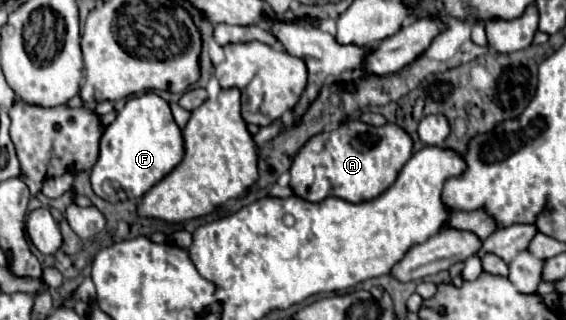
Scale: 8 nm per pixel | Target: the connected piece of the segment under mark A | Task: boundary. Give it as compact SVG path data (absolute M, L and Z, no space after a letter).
M349 120L335 130L319 132L313 138L307 140L307 144L297 152L291 164L291 190L295 196L307 200L307 202L321 202L327 196L337 196L347 202L365 202L373 200L379 194L383 194L399 176L403 164L413 154L413 140L411 136L397 124L387 122L383 126L371 126L361 120Z

